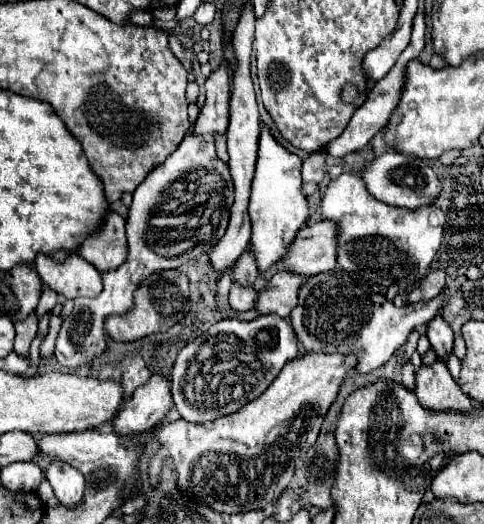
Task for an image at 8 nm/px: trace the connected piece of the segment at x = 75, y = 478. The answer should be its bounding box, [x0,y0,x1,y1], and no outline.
[48,463,86,507]

